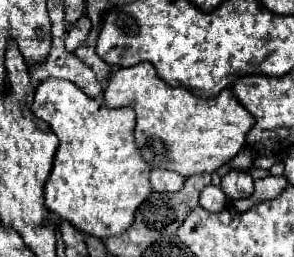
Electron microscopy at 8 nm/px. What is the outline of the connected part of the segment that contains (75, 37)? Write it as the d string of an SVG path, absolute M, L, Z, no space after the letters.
M82 16L80 22L72 24L70 30L66 32L66 50L74 52L78 48L78 44L82 44L86 40L88 32L90 32L90 18Z

